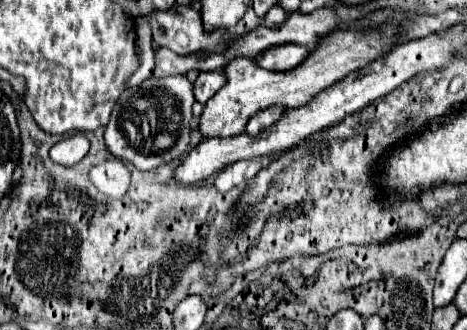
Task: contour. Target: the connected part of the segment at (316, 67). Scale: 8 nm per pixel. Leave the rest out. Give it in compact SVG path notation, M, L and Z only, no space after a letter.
M390 22L390 24L386 24L386 26L380 28L380 30L362 30L362 32L358 32L358 30L346 30L346 32L332 32L332 34L328 34L326 38L320 40L320 44L312 50L310 58L306 58L306 62L302 62L302 66L296 66L296 68L286 70L286 72L268 72L268 70L260 68L260 66L256 64L256 60L250 58L250 56L240 56L240 58L232 60L232 62L224 68L224 74L226 74L226 78L228 78L226 86L206 104L206 108L204 108L202 116L200 116L200 124L198 124L200 132L202 132L206 138L212 138L212 136L234 136L234 134L240 134L240 132L244 130L246 122L250 120L250 114L254 114L254 112L258 112L258 110L262 110L262 108L266 108L266 106L270 106L270 104L274 104L274 102L286 102L286 106L290 106L290 108L304 106L306 102L310 102L310 98L314 98L314 94L320 94L324 88L332 86L336 80L340 80L340 78L344 78L346 74L350 74L350 72L354 72L354 70L360 70L360 68L364 68L366 64L370 64L372 60L376 60L376 58L388 54L388 52L396 46L396 42L394 42L396 28L398 28L398 24Z

